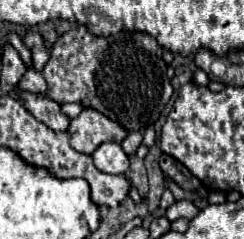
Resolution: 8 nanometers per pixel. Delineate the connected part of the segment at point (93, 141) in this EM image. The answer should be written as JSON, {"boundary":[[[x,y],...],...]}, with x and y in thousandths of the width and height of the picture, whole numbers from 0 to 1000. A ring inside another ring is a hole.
{"boundary":[[[344,452],[336,477],[295,502],[279,561],[303,628],[377,644],[418,594],[500,594],[525,569],[525,544],[402,460]]]}

